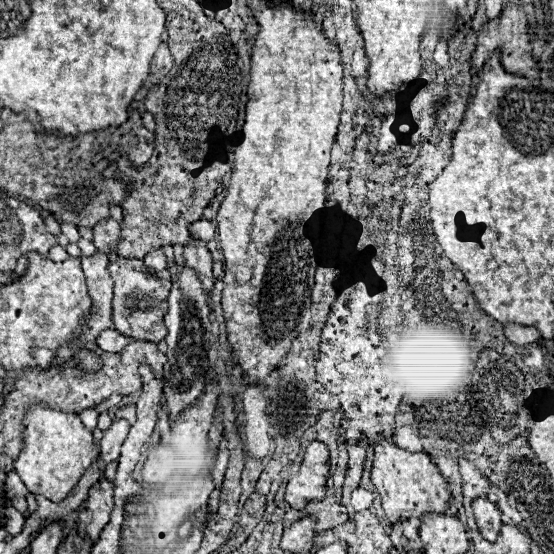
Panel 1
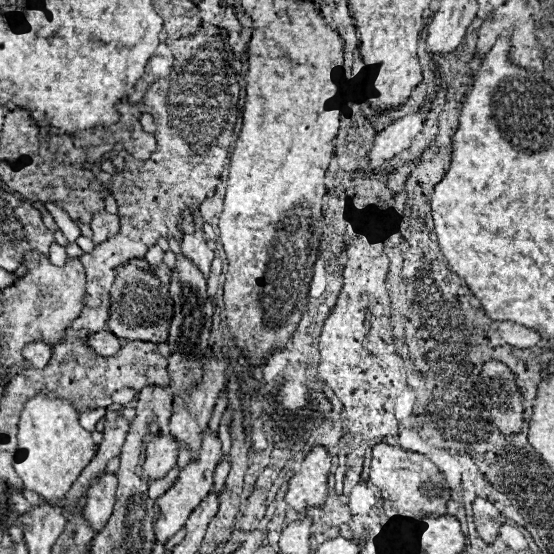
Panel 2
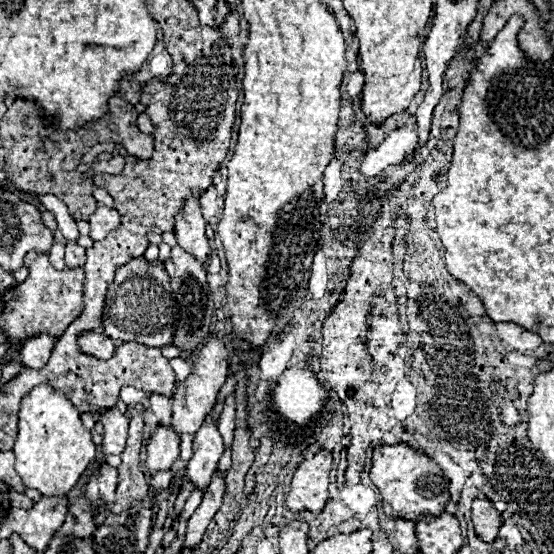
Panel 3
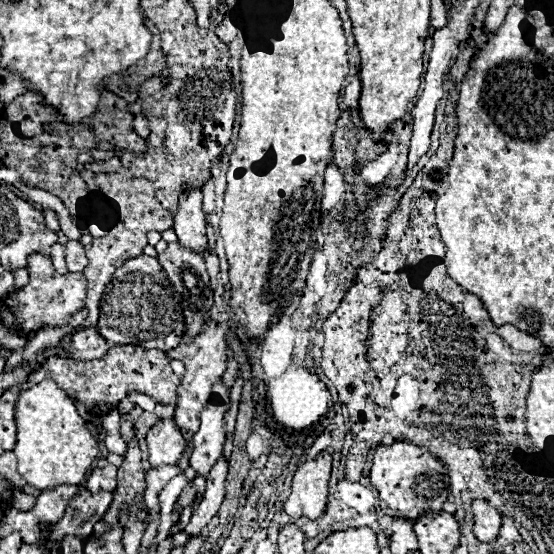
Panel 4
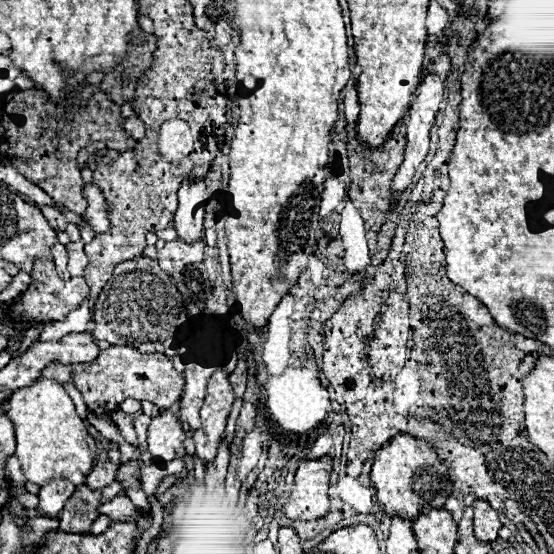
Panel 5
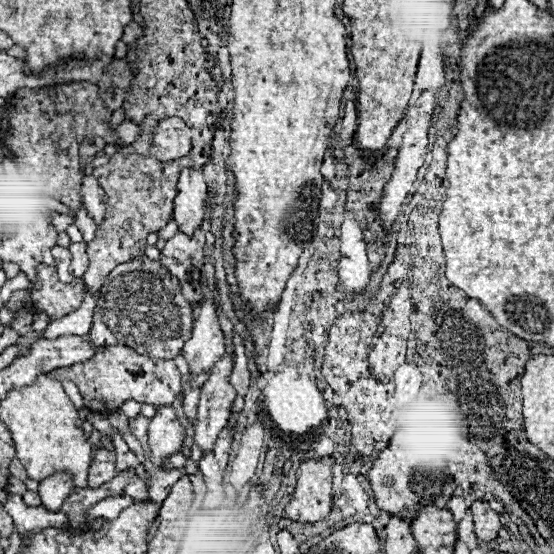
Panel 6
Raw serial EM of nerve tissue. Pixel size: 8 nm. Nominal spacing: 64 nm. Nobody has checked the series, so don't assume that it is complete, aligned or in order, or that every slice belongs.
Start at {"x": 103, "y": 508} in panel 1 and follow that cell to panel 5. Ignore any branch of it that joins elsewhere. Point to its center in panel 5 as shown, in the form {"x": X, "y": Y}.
{"x": 104, "y": 473}

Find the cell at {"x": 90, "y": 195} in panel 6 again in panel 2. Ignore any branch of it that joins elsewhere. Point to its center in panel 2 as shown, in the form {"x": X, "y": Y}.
{"x": 104, "y": 225}

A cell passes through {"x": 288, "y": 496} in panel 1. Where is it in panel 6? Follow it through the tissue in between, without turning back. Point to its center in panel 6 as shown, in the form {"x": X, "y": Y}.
{"x": 313, "y": 500}

